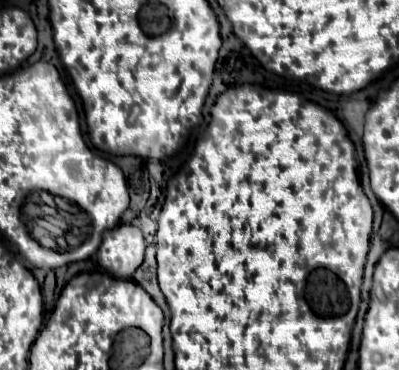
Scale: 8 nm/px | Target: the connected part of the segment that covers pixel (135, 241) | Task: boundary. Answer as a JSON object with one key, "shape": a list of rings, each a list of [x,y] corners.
{"shape":[[[132,224],[106,230],[98,248],[98,264],[114,278],[132,278],[144,260],[144,236]]]}

